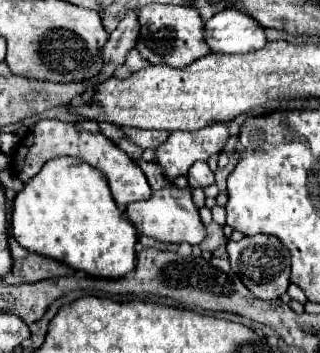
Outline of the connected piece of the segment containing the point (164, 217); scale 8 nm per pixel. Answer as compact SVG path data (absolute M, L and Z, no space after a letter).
M169 185L167 189L155 191L147 201L137 201L127 205L127 219L135 225L135 229L151 239L163 243L189 243L199 245L205 239L205 225L199 219L199 211L191 201L191 189L177 189Z

